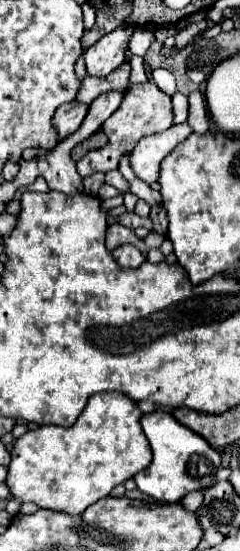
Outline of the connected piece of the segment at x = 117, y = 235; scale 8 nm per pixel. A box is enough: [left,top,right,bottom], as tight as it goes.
[107,225,147,257]

